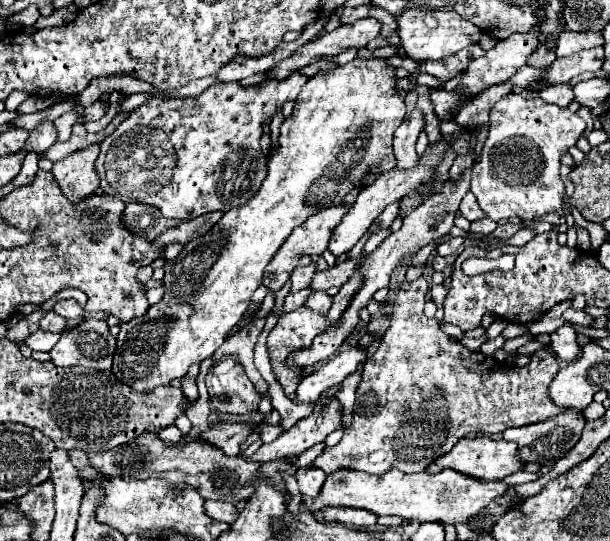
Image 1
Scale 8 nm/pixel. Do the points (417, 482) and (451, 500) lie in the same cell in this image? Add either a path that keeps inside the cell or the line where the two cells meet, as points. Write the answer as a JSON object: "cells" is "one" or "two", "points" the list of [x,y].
{"cells":"one","points":[[433,493]]}

